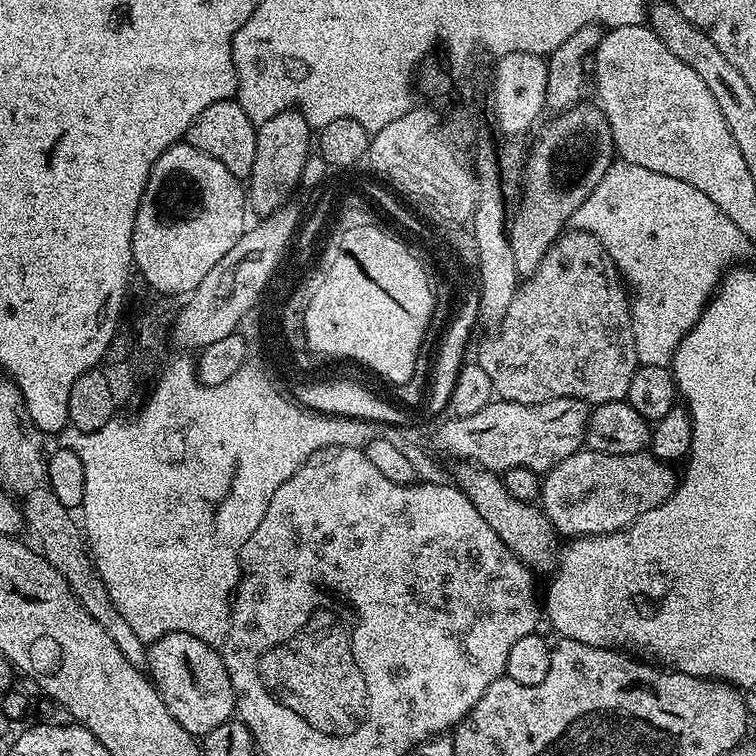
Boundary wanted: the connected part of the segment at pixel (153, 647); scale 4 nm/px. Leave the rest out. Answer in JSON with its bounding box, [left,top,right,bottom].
[147,632,236,738]

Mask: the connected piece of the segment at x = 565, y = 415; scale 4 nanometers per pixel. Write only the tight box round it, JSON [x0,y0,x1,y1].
[430,397,589,474]

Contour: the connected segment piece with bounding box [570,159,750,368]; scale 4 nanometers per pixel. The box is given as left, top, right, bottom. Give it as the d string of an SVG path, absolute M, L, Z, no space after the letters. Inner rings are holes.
M621 159L613 162L606 174L602 174L602 182L598 182L590 198L586 198L586 202L574 210L570 224L575 231L594 234L594 238L602 242L606 254L612 259L632 295L630 307L637 361L641 365L659 368L671 365L682 338L686 338L686 334L698 322L708 301L715 296L721 280L735 265L732 263L750 252L750 245L742 230L697 187Z

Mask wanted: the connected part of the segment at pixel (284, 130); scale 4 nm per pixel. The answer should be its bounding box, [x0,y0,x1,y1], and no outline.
[246,110,314,218]

